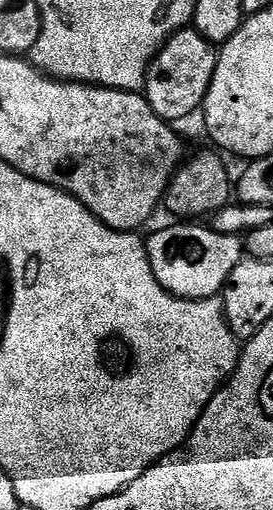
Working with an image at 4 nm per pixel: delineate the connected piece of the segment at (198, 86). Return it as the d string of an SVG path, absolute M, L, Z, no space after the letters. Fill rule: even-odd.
M192 27L180 29L169 36L164 47L153 56L149 74L145 76L143 96L157 117L166 123L178 123L204 106L211 79L215 75L217 54L218 50Z

